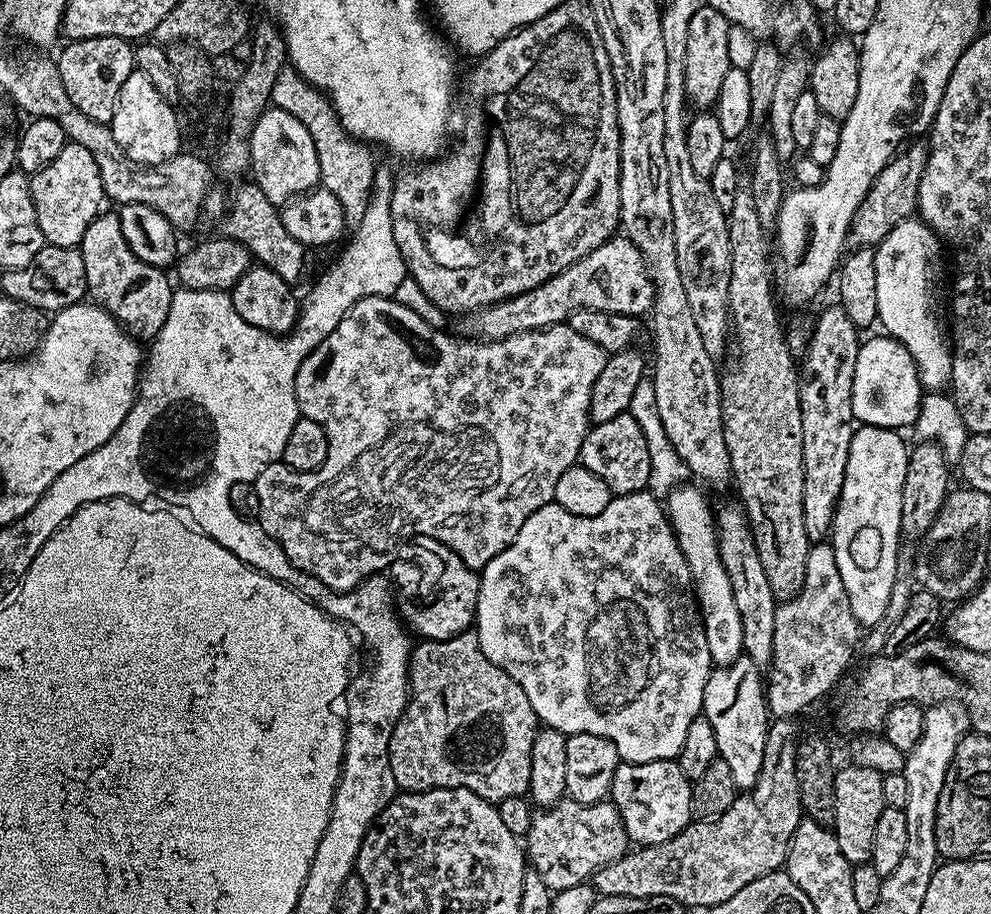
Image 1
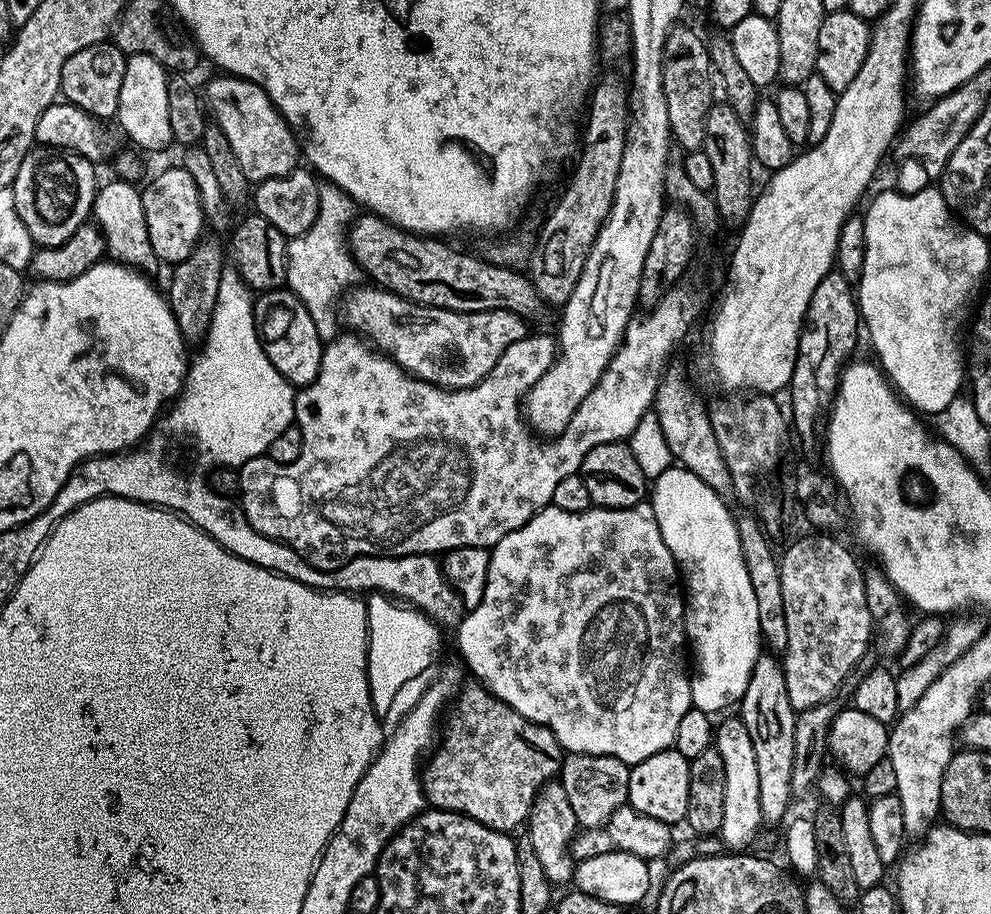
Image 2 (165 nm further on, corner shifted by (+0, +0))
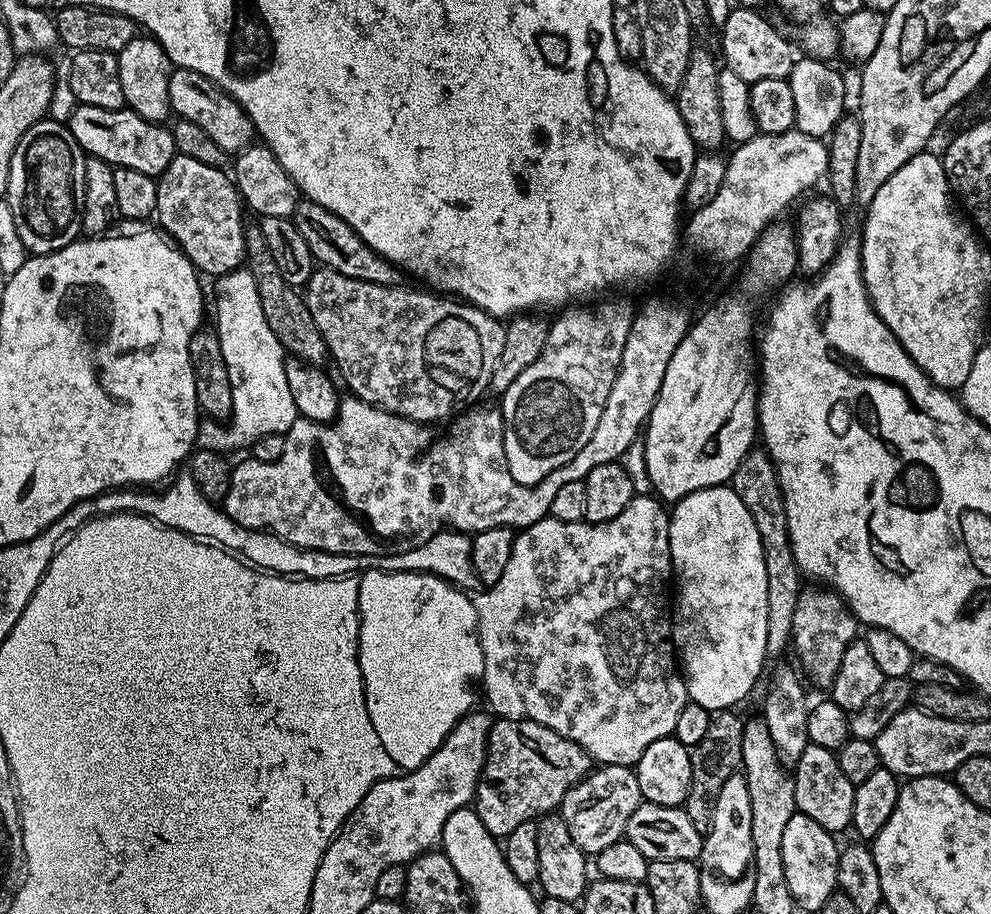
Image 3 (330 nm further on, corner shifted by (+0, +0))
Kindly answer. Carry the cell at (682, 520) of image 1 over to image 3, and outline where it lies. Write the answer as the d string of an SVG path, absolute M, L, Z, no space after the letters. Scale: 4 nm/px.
M731 486L719 488L703 488L694 494L686 494L681 500L671 505L668 518L668 545L674 573L674 607L672 613L672 646L676 649L682 675L688 686L688 699L693 704L702 706L708 712L722 712L737 707L739 700L744 700L752 692L760 671L766 665L766 558L762 550L762 538L758 538L758 526L754 526L754 518L750 518L750 510L742 503L742 498Z

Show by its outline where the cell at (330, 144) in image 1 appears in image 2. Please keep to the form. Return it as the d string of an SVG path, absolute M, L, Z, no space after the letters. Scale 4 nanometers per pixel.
M324 182L319 185L318 194L318 214L314 224L309 230L300 236L293 236L288 240L288 279L287 287L310 310L310 319L314 321L314 330L318 330L318 338L325 342L336 339L338 329L336 329L336 320L338 324L338 312L332 307L341 303L342 297L349 290L357 287L361 283L362 273L356 259L353 258L348 250L347 234L348 229L352 227L352 221L358 215L358 205L355 200L349 198L338 186Z

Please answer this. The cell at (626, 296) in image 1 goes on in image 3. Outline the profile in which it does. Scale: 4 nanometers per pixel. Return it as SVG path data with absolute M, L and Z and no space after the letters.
M320 266L313 271L302 295L313 315L314 324L318 326L321 337L328 347L328 355L340 367L344 380L348 383L347 391L357 400L365 400L376 408L384 408L387 412L393 412L404 416L408 420L419 420L421 424L431 425L431 420L444 420L448 415L459 413L465 406L471 405L485 391L489 391L492 383L492 375L496 368L500 367L500 355L502 354L505 325L497 317L484 312L473 304L461 302L456 298L445 298L431 291L419 292L416 288L404 288L405 286L393 286L391 284L375 284L374 282L362 282L358 278L346 278L346 274L338 274L338 270Z

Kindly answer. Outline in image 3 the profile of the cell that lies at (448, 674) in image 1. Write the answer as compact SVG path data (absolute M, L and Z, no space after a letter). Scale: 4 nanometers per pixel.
M497 719L488 731L488 753L484 759L482 778L476 783L474 807L478 818L482 818L482 826L486 826L492 836L505 838L527 820L535 821L541 816L555 813L564 795L584 779L593 767L592 757L585 748L578 746L578 742L559 736L554 730L533 720Z

